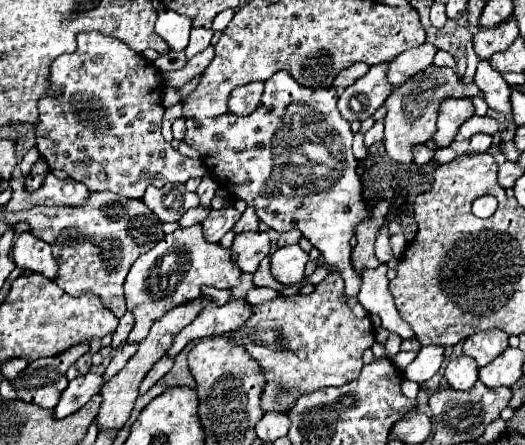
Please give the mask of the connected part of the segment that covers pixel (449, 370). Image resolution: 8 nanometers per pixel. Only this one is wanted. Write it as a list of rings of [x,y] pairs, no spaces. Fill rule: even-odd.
[[[467,355],[453,357],[445,367],[445,379],[453,389],[469,391],[477,381],[477,363],[475,363],[475,359],[471,359]]]

